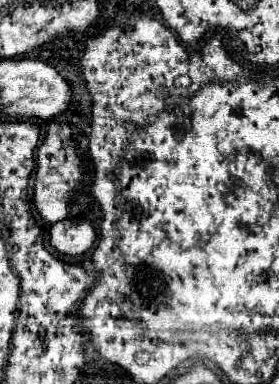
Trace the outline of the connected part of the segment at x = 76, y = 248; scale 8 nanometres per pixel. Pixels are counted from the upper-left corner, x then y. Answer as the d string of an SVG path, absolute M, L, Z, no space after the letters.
M61 220L51 226L49 242L51 246L67 256L79 256L87 252L95 242L95 230L89 222L75 222L75 220Z

